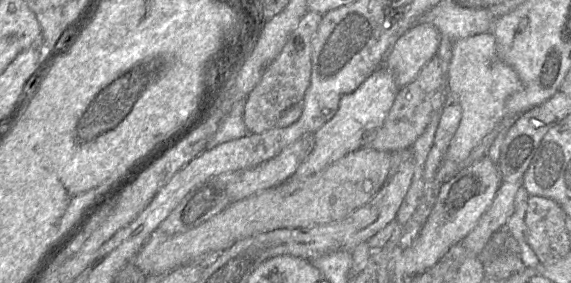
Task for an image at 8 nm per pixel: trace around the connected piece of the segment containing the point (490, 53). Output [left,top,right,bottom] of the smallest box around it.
[444,32,521,163]

